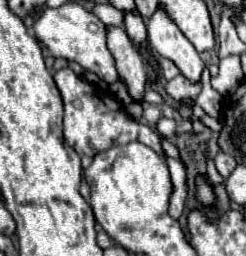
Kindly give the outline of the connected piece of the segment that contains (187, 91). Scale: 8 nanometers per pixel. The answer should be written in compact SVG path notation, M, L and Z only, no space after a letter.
M177 75L177 77L173 77L173 79L167 83L165 89L167 89L169 97L173 97L175 101L185 99L185 97L195 99L195 97L201 93L201 81L189 81L187 77Z

